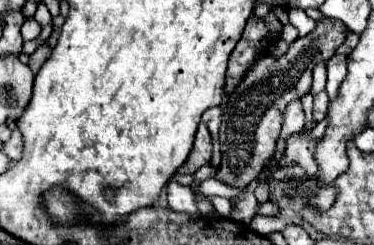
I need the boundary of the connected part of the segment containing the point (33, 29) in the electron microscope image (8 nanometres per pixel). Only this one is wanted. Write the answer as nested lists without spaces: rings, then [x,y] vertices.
[[[33,17],[27,18],[21,27],[23,41],[26,42],[36,39],[40,35],[41,30],[41,26]]]

